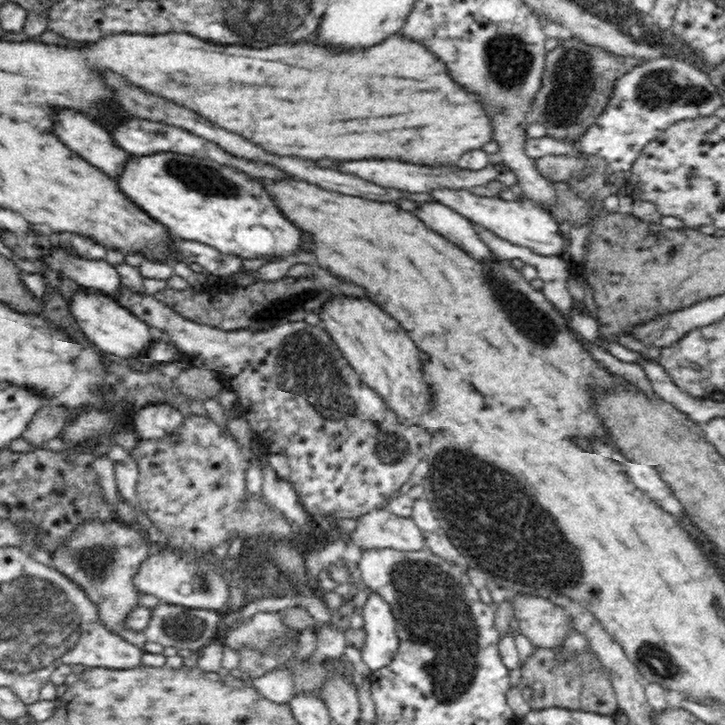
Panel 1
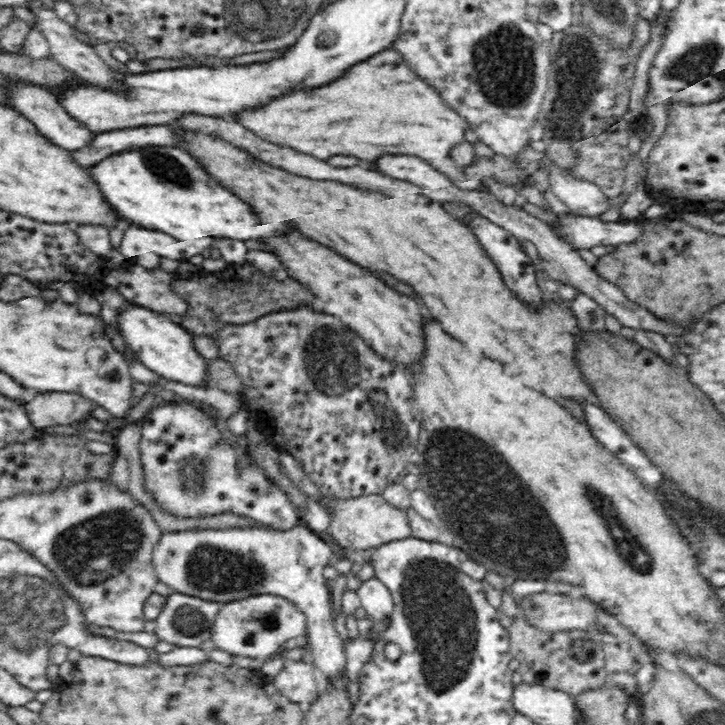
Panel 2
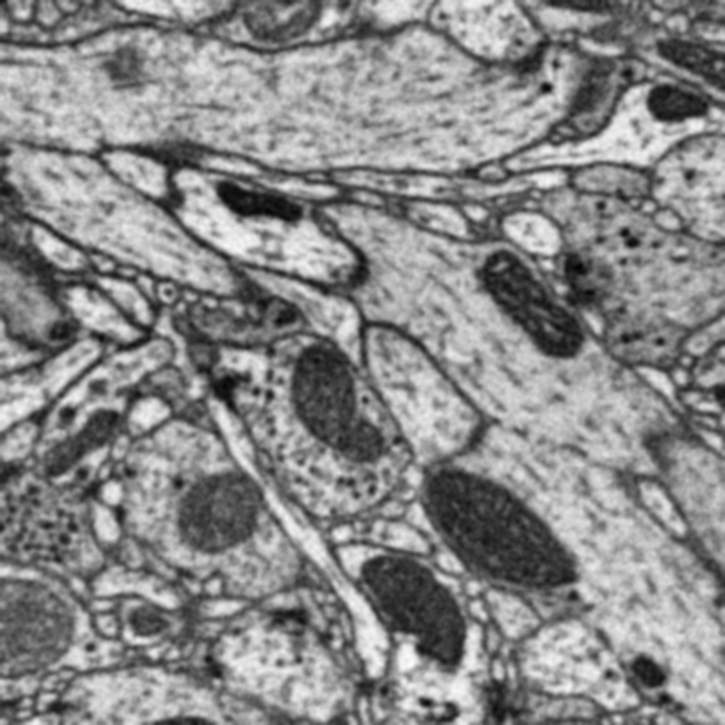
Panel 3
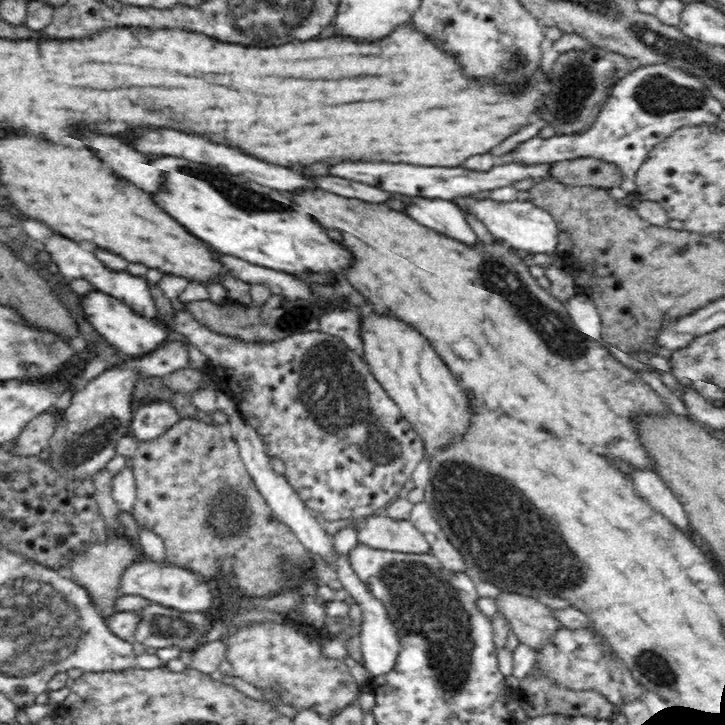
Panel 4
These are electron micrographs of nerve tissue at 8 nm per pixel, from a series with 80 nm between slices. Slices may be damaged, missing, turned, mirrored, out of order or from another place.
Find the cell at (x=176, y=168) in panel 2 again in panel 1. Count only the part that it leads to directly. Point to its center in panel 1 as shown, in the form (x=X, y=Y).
(x=198, y=200)

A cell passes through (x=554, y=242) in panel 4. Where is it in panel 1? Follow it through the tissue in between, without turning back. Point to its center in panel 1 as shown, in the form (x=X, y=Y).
(x=522, y=223)

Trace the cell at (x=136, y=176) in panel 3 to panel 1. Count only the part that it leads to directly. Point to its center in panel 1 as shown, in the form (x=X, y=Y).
(x=88, y=141)

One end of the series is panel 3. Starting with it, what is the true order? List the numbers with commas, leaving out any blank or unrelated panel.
3, 4, 1, 2

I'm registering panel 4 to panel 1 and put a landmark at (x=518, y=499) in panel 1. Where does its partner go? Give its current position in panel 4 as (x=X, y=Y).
(x=515, y=500)

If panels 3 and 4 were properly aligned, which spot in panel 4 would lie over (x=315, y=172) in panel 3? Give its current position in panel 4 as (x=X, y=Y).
(x=306, y=169)

